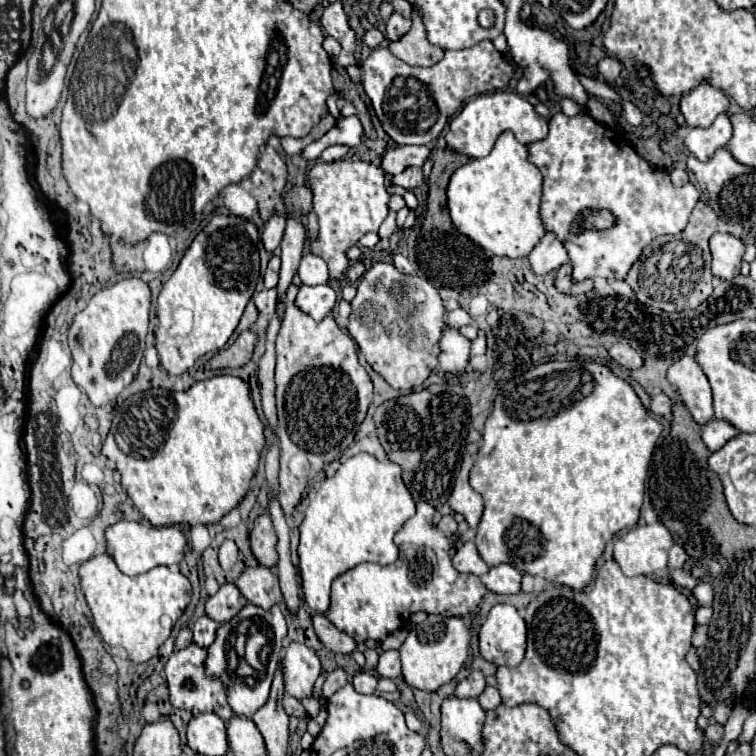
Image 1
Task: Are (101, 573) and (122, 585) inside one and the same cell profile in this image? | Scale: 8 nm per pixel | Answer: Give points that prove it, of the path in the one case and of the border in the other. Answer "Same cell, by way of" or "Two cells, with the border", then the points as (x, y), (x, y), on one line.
Same cell, by way of (123, 583)

